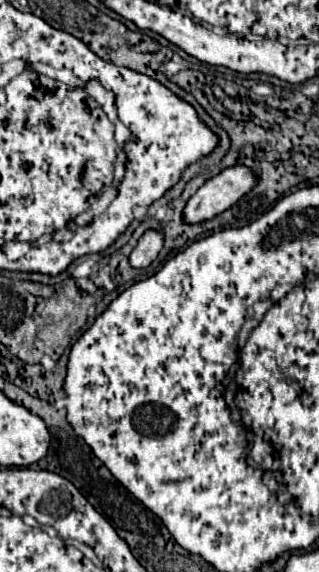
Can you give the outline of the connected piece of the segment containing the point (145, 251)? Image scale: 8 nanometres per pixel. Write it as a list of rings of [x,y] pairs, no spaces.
[[[149,230],[143,234],[143,238],[139,240],[139,244],[133,248],[131,256],[129,256],[129,264],[133,268],[147,268],[159,254],[159,250],[163,248],[163,236],[161,232]]]

